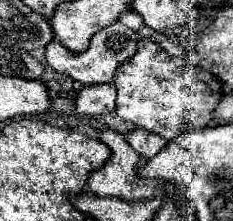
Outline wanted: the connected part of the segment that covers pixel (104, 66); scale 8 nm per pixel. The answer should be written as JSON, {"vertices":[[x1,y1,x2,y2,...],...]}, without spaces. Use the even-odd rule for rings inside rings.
{"vertices":[[114,22,114,24,106,26,106,28,102,28,98,34,94,34,92,40,90,40,88,50,80,52,80,54,74,54,74,52,66,50,58,42,50,42,46,46,46,62,48,62,48,66,52,70,56,70,60,74,66,74,72,80,82,82,86,86,92,86,92,84,110,84,116,68,120,64,124,64,126,60,130,60,130,56,136,54,136,42,138,42,138,36,136,36,134,30,126,28,120,22]]}

